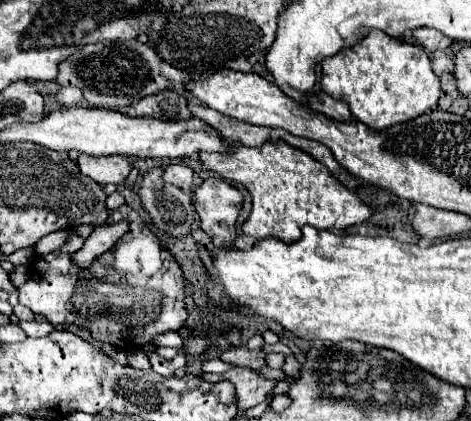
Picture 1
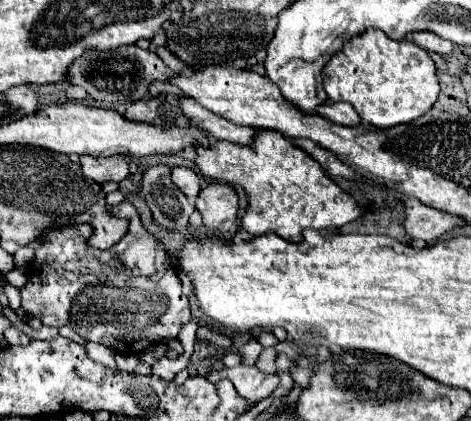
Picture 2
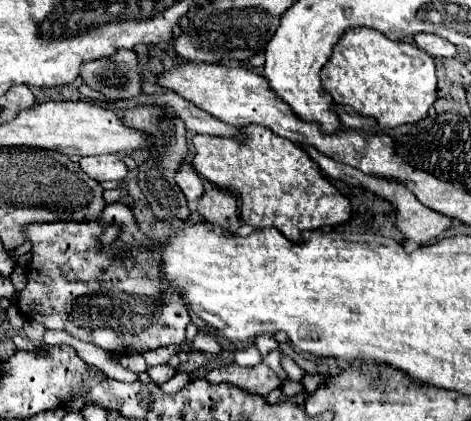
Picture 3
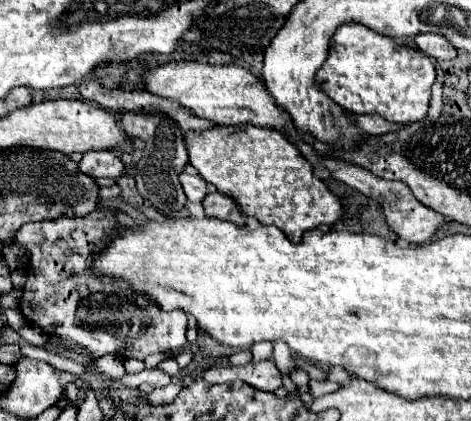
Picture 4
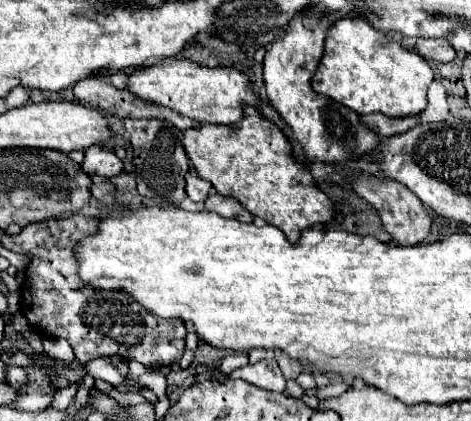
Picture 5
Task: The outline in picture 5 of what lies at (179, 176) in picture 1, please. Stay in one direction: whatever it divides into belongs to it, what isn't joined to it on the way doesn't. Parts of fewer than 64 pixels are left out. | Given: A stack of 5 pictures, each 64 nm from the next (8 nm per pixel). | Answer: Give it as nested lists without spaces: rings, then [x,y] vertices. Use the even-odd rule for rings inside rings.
[[[188,174],[186,176],[186,194],[192,202],[204,202],[208,198],[212,184],[208,180],[202,180],[196,174]]]

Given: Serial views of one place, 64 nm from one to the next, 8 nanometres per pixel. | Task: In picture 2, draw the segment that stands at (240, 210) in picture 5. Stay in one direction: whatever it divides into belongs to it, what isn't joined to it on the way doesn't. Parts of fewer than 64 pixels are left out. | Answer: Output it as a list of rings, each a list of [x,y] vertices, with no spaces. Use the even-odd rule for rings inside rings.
[[[210,182],[196,198],[196,210],[212,230],[220,228],[222,238],[230,240],[238,230],[238,194],[228,184]]]

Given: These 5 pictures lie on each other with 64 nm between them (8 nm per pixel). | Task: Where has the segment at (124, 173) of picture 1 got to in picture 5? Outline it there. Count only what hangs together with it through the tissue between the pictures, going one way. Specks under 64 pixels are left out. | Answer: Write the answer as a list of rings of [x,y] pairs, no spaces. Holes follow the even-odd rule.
[[[96,144],[88,150],[84,150],[82,170],[90,176],[98,174],[98,176],[104,176],[104,178],[112,178],[112,176],[118,176],[122,172],[122,160],[116,158],[112,150]]]

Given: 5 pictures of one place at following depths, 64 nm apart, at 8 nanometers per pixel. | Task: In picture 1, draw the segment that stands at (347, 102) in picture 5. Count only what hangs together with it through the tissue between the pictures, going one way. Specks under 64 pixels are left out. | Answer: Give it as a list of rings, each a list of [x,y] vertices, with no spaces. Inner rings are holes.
[[[372,30],[364,40],[326,58],[322,62],[320,84],[328,96],[344,100],[350,106],[350,112],[374,130],[414,120],[430,110],[440,98],[440,80],[432,72],[426,50],[390,38],[378,30]]]

